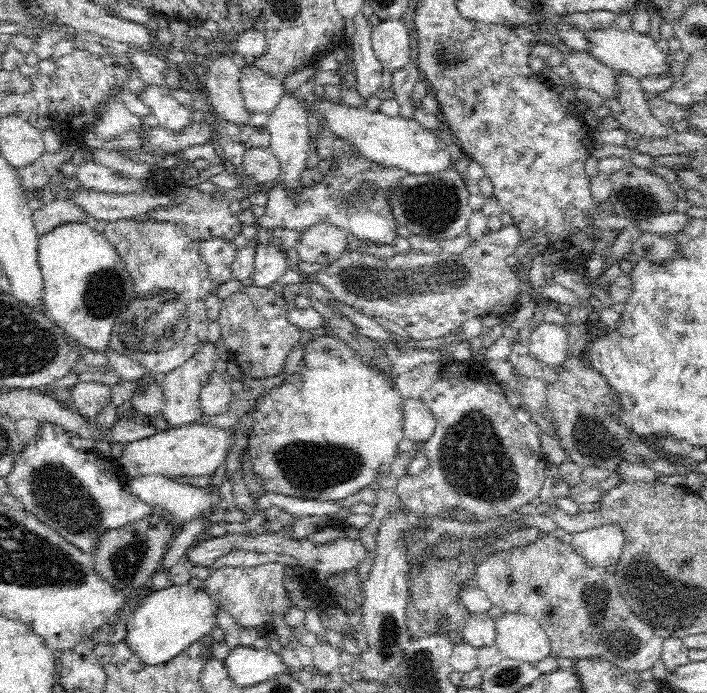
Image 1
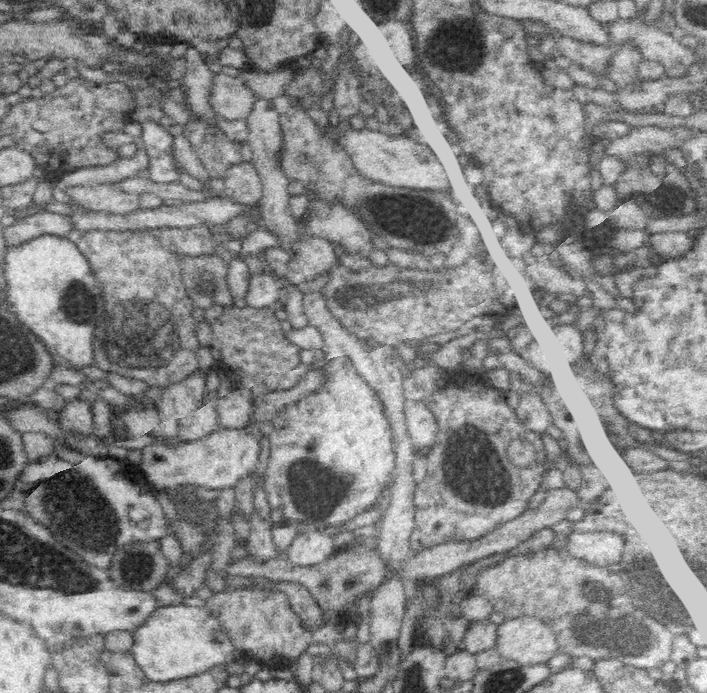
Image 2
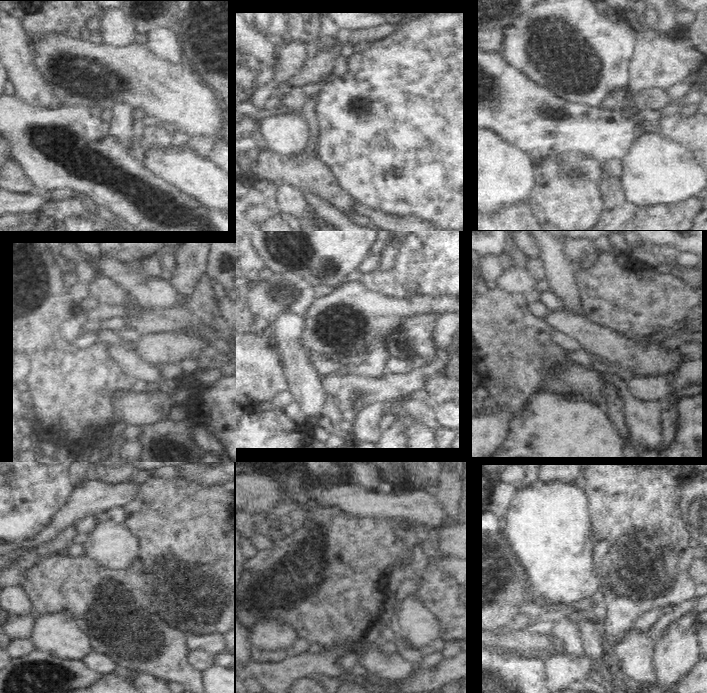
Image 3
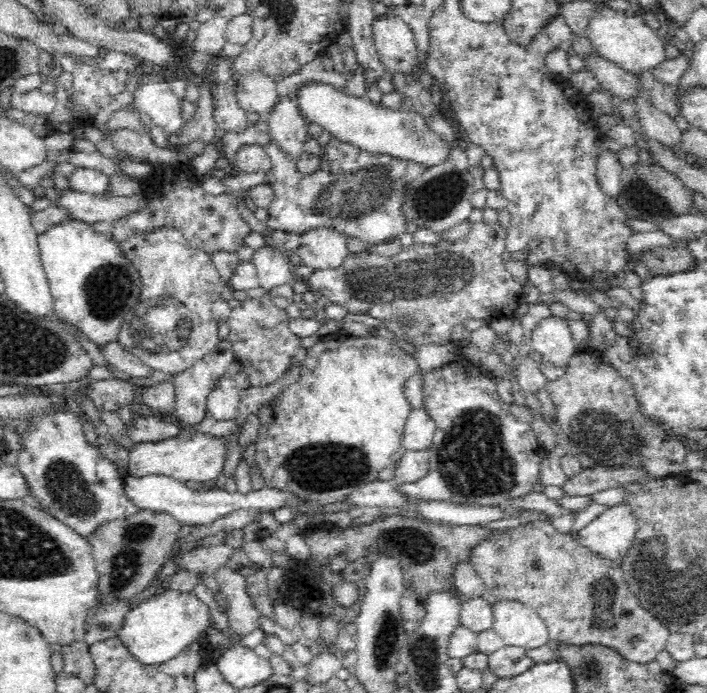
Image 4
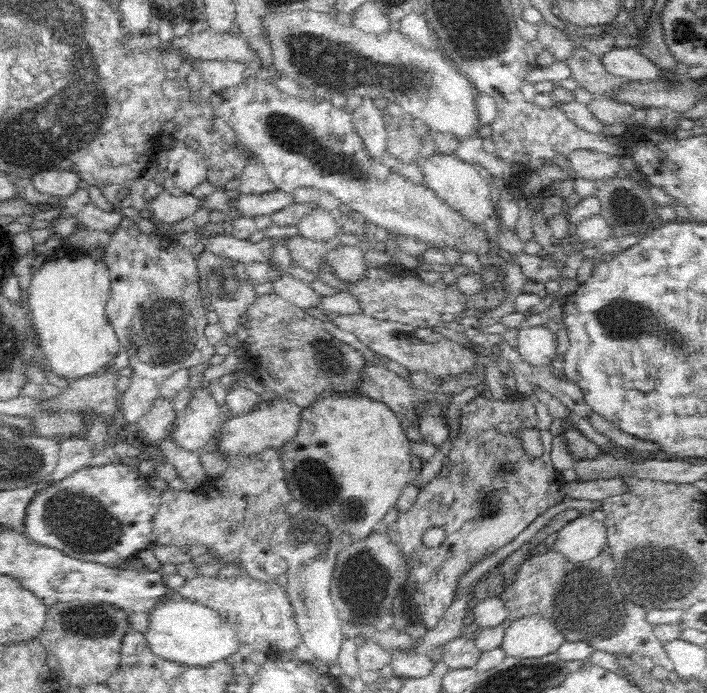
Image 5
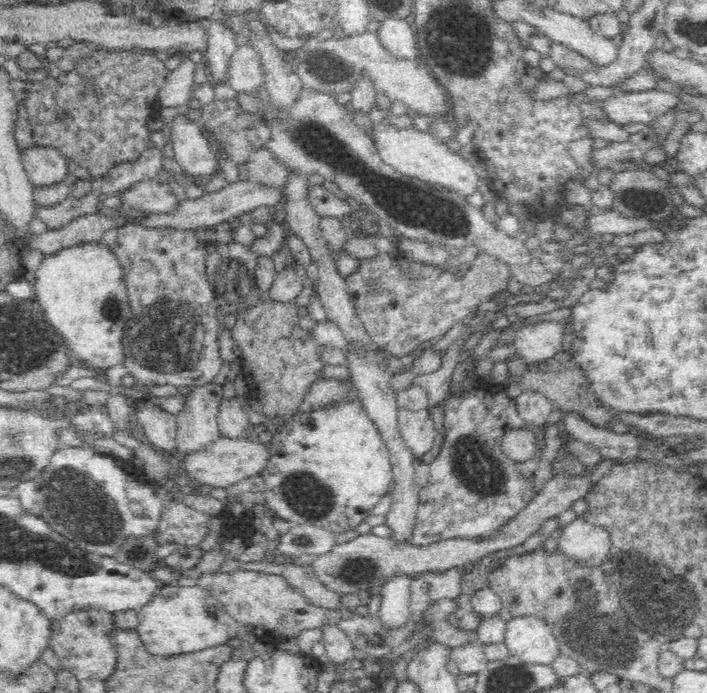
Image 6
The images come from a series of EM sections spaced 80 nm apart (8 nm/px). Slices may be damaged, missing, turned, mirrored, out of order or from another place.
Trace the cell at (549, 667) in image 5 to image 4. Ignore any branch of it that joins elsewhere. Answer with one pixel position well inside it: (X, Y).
(508, 663)

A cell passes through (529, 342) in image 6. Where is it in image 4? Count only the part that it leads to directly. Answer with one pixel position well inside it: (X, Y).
(552, 339)

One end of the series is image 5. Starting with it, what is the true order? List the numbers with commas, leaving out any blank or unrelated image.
5, 3, 6, 2, 1, 4

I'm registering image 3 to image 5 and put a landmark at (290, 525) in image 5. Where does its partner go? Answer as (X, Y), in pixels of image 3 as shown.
(265, 287)

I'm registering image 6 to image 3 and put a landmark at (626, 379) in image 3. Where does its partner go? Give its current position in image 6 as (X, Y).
(395, 393)

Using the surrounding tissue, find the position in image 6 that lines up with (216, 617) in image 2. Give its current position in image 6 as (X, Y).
(215, 593)

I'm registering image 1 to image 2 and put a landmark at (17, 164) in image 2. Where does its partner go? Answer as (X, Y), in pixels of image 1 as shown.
(32, 145)

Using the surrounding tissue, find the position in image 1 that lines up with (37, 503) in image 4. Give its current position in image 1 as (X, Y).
(27, 505)

